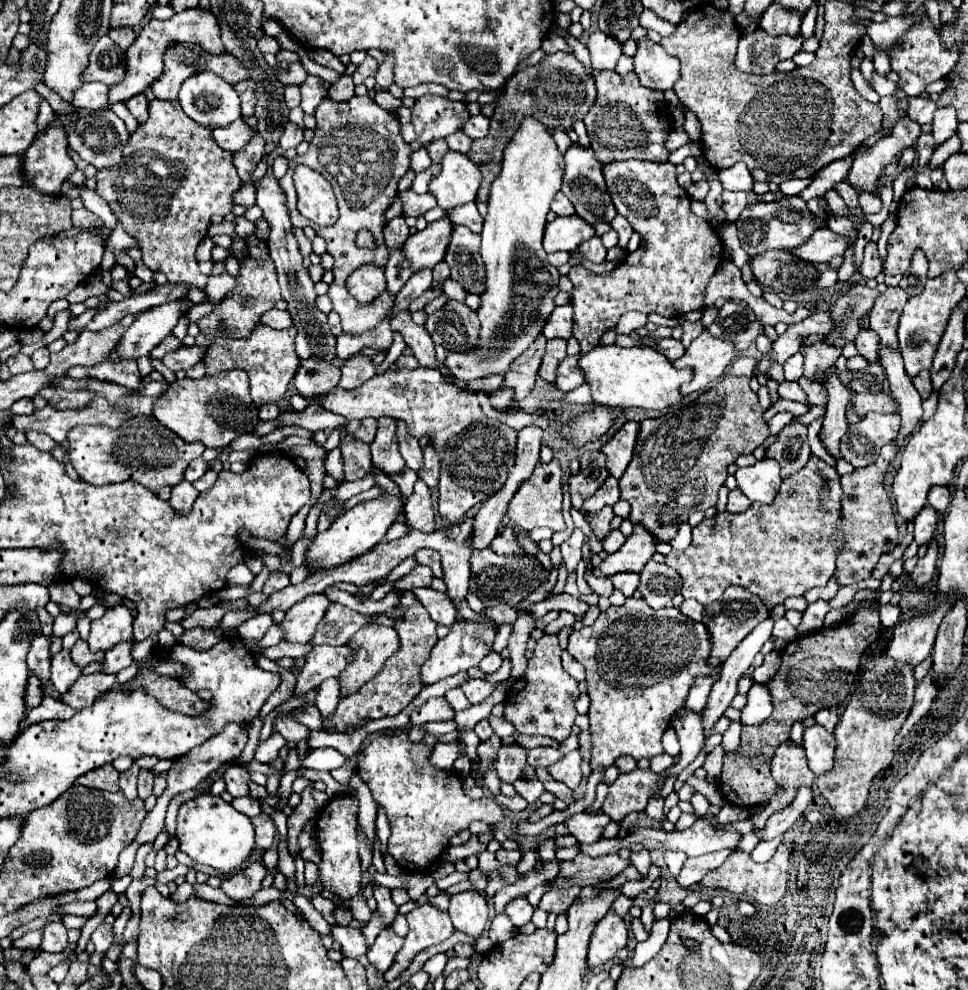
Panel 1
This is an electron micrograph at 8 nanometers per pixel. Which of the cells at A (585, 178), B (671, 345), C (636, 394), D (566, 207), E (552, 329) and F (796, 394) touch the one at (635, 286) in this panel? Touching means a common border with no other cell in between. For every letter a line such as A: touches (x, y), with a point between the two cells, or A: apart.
A: touches (608, 191)
B: apart
C: touches (590, 350)
D: apart
E: touches (572, 318)
F: apart

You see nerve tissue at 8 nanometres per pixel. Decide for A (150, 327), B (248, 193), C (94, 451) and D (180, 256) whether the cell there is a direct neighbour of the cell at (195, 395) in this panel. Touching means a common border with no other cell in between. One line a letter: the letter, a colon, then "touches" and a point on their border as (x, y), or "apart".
A: apart
B: apart
C: touches (176, 434)
D: apart

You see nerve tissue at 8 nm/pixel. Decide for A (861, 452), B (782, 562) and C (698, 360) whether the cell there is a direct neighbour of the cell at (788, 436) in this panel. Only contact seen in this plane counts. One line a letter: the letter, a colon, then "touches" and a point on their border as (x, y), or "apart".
A: apart
B: touches (798, 471)
C: apart

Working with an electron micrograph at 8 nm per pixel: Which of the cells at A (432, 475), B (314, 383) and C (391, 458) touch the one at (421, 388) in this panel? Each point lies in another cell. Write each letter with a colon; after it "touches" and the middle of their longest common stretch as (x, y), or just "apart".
A: touches (439, 463)
B: touches (322, 394)
C: touches (388, 416)

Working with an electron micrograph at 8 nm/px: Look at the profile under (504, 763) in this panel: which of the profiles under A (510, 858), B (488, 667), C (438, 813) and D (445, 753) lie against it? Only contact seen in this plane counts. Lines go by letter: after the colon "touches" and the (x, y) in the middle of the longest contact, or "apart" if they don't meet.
A: apart
B: apart
C: apart
D: apart

